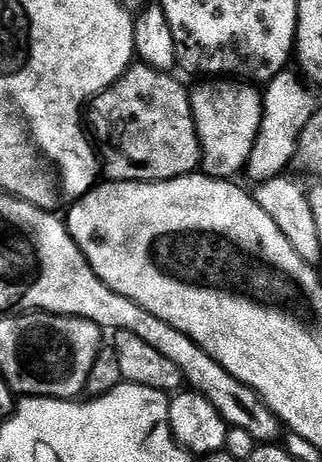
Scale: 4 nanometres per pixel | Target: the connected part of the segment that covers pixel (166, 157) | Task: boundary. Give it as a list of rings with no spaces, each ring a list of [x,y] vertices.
[[[133,64],[113,86],[91,99],[86,118],[107,181],[165,182],[200,166],[190,90],[172,77],[176,76],[153,66]]]

